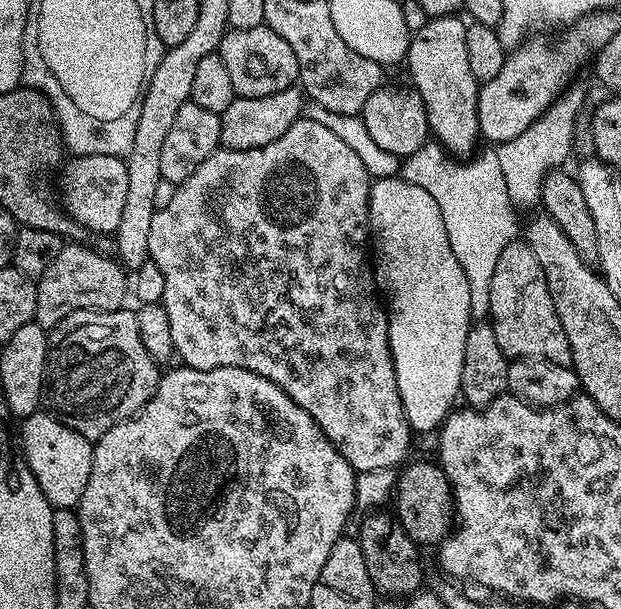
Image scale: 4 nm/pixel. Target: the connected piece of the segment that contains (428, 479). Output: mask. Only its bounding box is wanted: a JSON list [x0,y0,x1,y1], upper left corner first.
[392,459,452,546]

